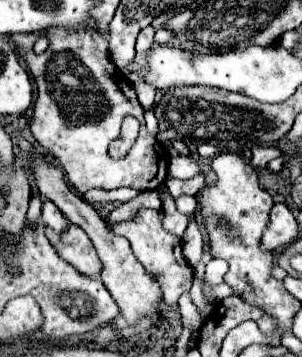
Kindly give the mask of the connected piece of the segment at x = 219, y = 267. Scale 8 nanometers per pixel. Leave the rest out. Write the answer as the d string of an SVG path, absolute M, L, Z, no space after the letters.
M214 258L206 264L206 280L210 284L220 284L224 274L228 270L228 262L226 260L220 260L220 258Z

